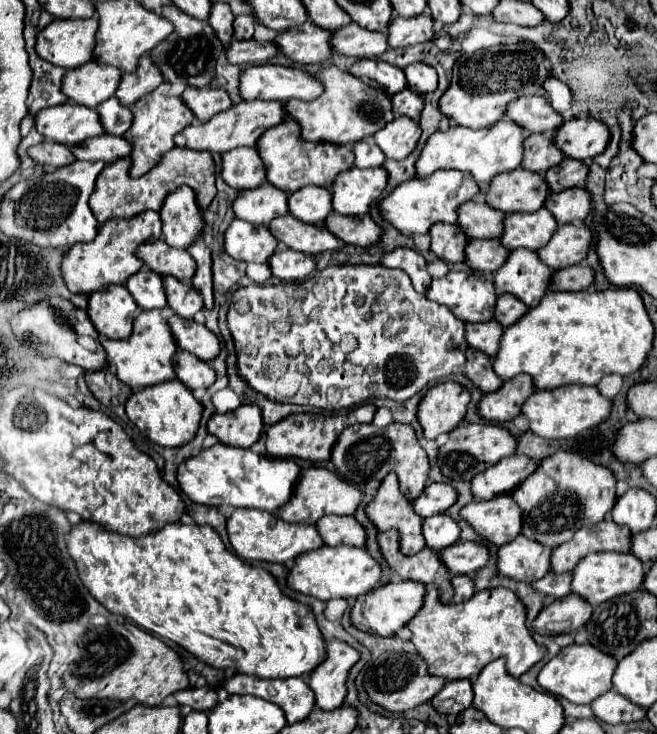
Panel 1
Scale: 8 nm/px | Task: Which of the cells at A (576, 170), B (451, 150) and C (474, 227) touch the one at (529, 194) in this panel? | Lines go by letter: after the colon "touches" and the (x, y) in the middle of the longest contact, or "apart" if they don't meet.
A: touches (546, 183)
B: touches (501, 173)
C: touches (493, 207)

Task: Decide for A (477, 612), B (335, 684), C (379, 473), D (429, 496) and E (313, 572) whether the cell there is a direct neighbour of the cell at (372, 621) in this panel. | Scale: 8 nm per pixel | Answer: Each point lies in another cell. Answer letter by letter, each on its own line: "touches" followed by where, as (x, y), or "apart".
A: touches (420, 606)
B: apart
C: apart
D: apart
E: touches (366, 592)

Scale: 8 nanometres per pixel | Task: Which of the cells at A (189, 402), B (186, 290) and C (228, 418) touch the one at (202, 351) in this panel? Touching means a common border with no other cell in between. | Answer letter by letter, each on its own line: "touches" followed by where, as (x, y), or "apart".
A: apart
B: touches (180, 316)
C: apart

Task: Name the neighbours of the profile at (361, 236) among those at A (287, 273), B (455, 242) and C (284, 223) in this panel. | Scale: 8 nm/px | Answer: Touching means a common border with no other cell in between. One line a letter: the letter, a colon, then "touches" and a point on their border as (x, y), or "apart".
A: apart
B: apart
C: touches (333, 235)

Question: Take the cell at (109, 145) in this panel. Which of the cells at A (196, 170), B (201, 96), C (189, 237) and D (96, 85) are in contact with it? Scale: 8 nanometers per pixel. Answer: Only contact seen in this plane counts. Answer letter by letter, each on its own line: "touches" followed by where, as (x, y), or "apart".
A: touches (117, 160)
B: apart
C: apart
D: apart

